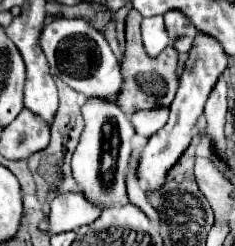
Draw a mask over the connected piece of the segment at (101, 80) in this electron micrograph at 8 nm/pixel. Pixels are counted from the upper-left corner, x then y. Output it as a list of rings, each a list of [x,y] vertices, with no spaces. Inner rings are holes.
[[[83,17],[75,19],[55,19],[41,31],[41,47],[49,61],[51,71],[69,87],[75,91],[97,97],[97,99],[109,99],[115,101],[121,93],[123,77],[121,77],[121,65],[115,61],[115,55],[107,43],[107,39]]]

